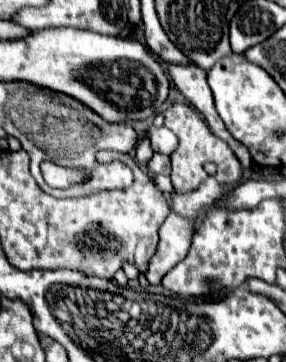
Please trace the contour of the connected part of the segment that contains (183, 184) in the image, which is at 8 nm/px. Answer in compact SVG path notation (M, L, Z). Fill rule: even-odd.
M172 105L164 111L164 125L178 137L178 147L170 155L172 157L174 191L178 191L178 193L194 191L208 177L208 173L204 171L204 163L218 165L218 171L214 177L220 185L232 185L232 183L240 181L242 165L240 165L238 157L232 153L232 149L228 147L226 141L212 135L212 131L208 129L208 125L204 123L204 119L198 115L196 109L192 109L190 105Z

